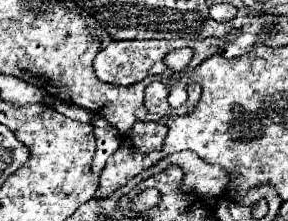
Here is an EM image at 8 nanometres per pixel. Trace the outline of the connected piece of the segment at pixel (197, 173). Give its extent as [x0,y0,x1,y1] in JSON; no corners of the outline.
[158,151,228,195]

